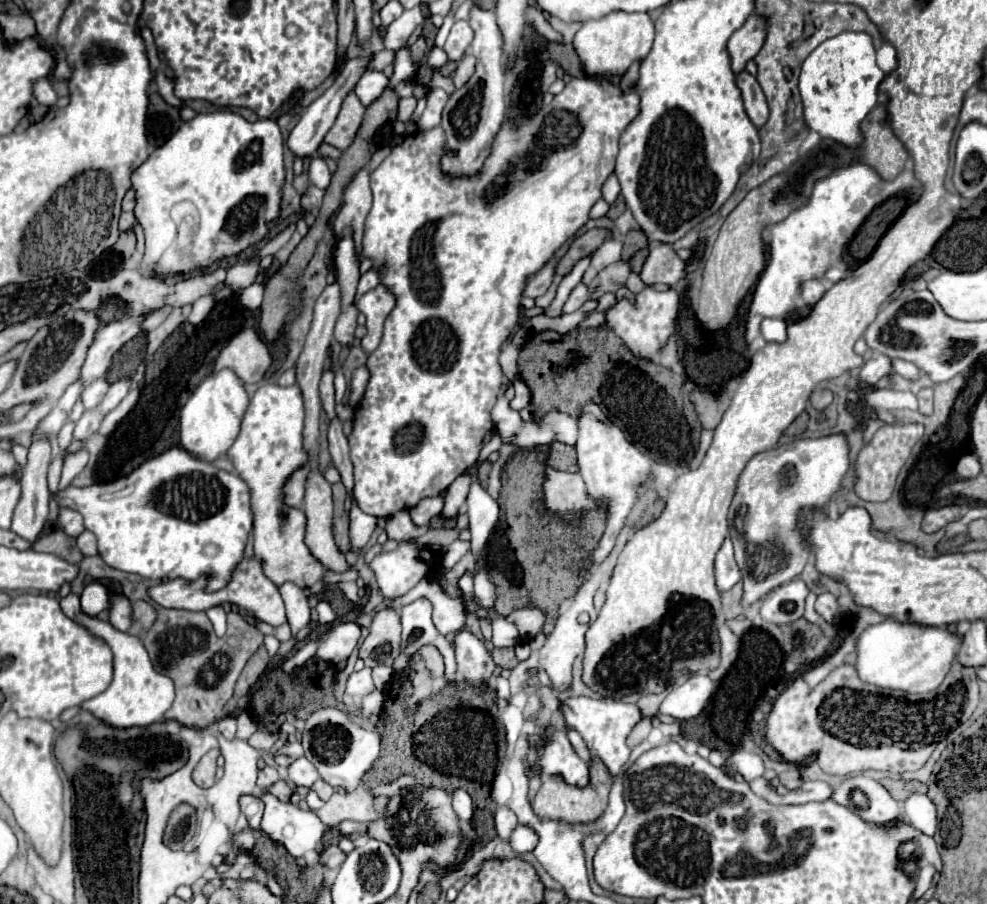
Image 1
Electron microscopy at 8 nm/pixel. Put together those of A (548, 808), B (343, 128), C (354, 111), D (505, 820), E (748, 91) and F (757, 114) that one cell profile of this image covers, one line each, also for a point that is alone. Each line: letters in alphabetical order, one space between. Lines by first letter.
A
B C
D
E F

